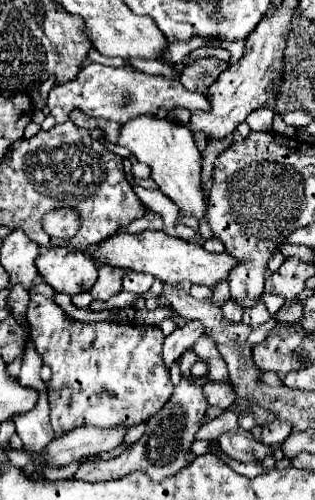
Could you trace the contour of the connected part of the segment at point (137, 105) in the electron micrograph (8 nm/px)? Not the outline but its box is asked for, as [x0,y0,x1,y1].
[47,64,207,124]

